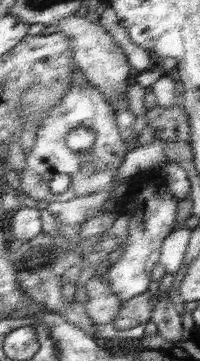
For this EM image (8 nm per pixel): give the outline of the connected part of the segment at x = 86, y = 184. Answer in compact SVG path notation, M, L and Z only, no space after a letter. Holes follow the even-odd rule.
M89 82L82 86L71 86L69 92L43 117L39 128L36 128L36 143L26 157L25 167L18 172L21 176L19 194L27 195L35 201L51 203L68 202L99 193L112 187L126 153L127 144L118 130L112 106L102 97L101 91ZM79 125L87 125L95 132L95 144L90 152L84 152L82 156L72 155L65 141L67 134ZM58 174L66 174L72 180L69 189L60 195L52 194L49 187L52 178Z

